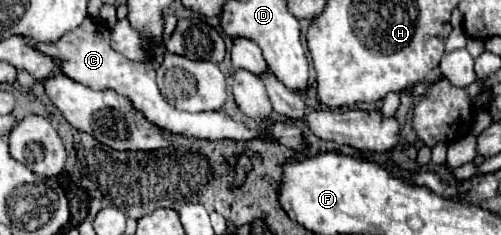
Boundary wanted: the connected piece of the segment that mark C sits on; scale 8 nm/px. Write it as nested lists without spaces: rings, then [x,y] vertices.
[[[86,17],[86,21],[82,21],[82,25],[78,25],[78,29],[72,29],[60,41],[50,43],[50,45],[38,43],[36,49],[50,57],[58,57],[62,61],[62,73],[68,75],[70,79],[74,79],[86,87],[92,87],[92,89],[114,89],[122,97],[128,97],[132,101],[134,109],[138,109],[150,123],[158,125],[160,129],[166,129],[170,133],[180,133],[180,135],[198,137],[198,139],[236,139],[236,141],[252,139],[252,137],[260,135],[260,137],[268,137],[272,141],[280,141],[294,151],[302,151],[306,147],[306,143],[302,139],[302,129],[296,127],[296,123],[272,123],[270,129],[258,131],[258,129],[246,127],[244,123],[232,121],[228,115],[218,113],[218,111],[186,113],[186,111],[178,111],[176,107],[168,105],[156,85],[154,67],[148,63],[144,65],[140,61],[130,61],[130,59],[122,57],[120,53],[116,53],[110,47],[108,27],[90,17]]]

